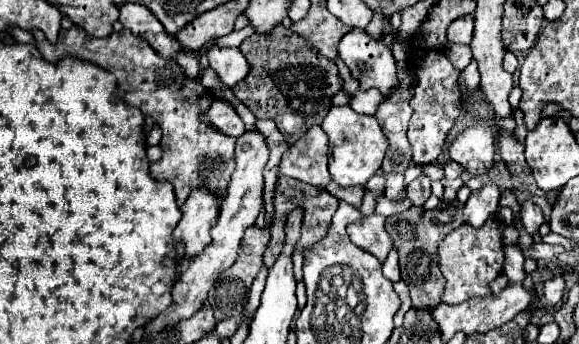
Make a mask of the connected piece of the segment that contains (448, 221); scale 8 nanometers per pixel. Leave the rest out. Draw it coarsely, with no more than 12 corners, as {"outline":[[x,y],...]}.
{"outline":[[457,201],[387,217],[413,309],[441,303],[437,247],[463,223]]}

